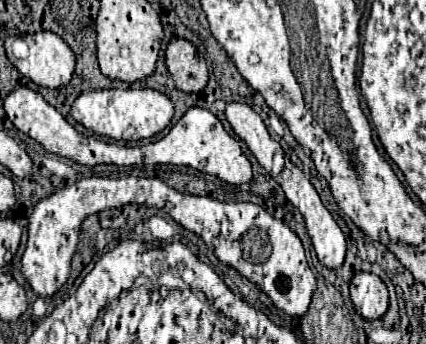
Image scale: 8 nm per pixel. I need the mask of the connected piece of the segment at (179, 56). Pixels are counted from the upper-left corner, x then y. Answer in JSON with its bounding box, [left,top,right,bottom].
[166,38,208,92]

